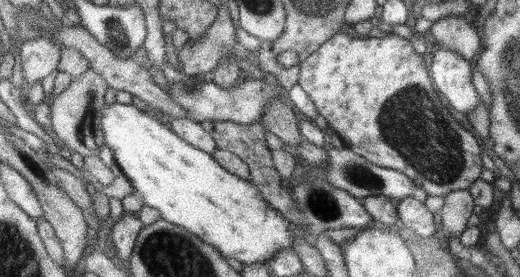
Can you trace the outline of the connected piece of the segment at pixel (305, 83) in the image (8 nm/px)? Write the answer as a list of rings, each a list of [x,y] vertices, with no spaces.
[[[394,31],[386,33],[384,38],[352,37],[351,35],[339,32],[332,36],[332,38],[329,38],[324,44],[321,44],[320,48],[317,48],[316,52],[313,52],[306,60],[298,64],[300,67],[298,84],[308,93],[310,100],[316,105],[318,114],[324,116],[330,128],[333,128],[334,133],[340,136],[345,147],[348,147],[358,156],[363,156],[372,164],[404,172],[404,174],[410,177],[410,180],[413,180],[420,188],[423,188],[428,195],[445,197],[453,190],[469,189],[475,180],[480,179],[480,173],[482,172],[480,153],[482,150],[474,135],[464,129],[460,122],[456,121],[442,104],[439,96],[437,96],[433,80],[428,75],[423,57],[414,51],[412,45],[413,43],[410,40],[399,36]]]

